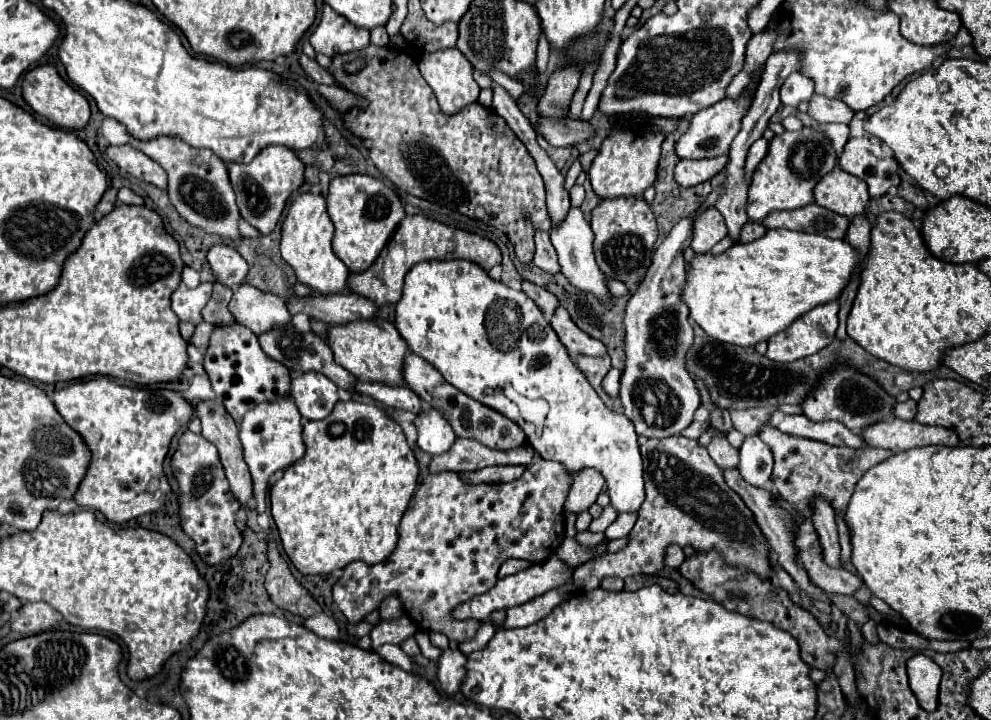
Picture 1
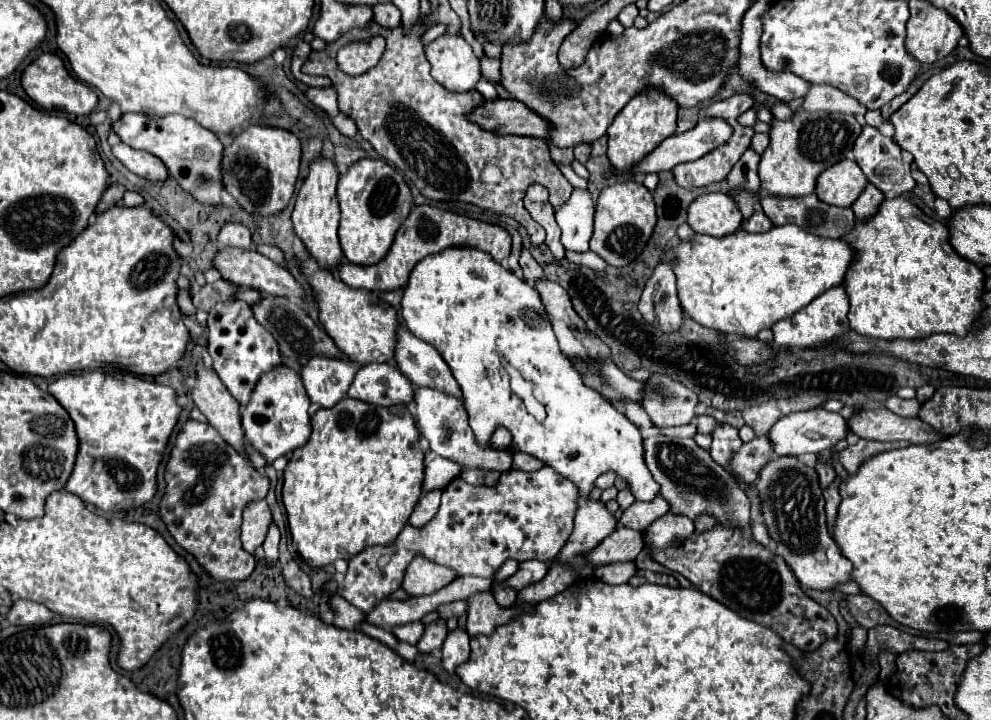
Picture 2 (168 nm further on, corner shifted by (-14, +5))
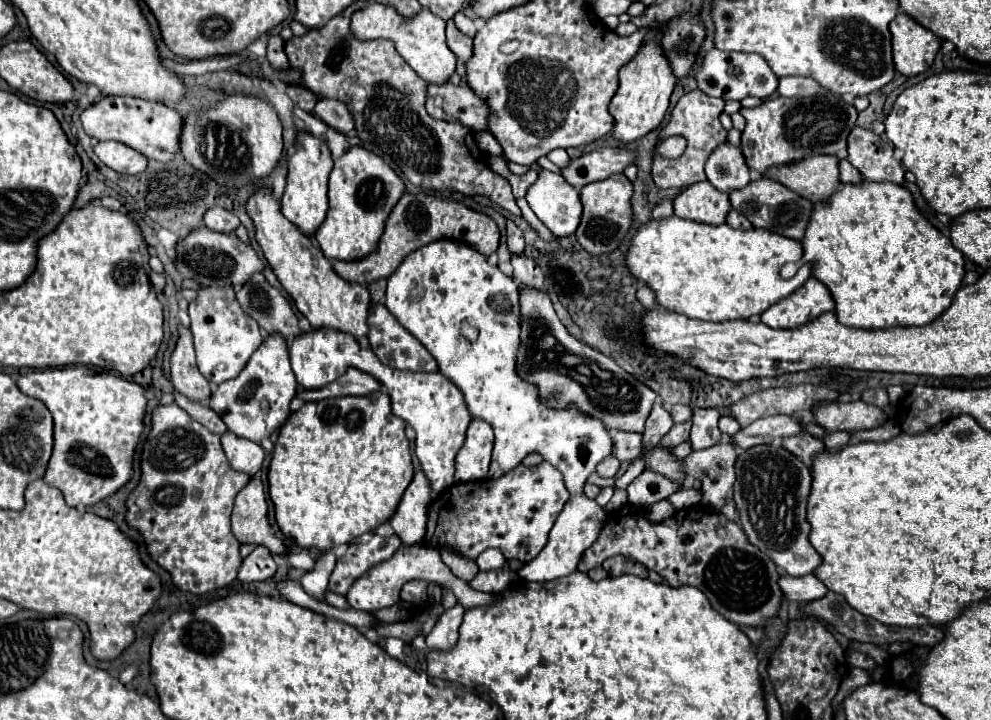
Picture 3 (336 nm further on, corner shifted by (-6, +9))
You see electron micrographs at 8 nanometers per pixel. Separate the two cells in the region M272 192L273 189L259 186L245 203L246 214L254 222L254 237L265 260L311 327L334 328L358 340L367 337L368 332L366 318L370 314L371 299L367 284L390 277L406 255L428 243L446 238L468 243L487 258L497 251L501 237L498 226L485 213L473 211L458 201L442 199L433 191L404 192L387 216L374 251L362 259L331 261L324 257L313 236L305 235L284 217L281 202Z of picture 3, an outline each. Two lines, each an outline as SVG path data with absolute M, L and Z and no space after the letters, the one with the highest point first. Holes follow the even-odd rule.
M259 186L247 199L245 209L247 216L254 222L254 237L264 258L285 292L314 329L334 328L358 340L367 337L366 318L371 307L367 285L342 279L332 268L331 260L324 257L313 236L305 235L284 217L281 202L272 192L273 189Z
M433 191L404 192L398 203L395 203L390 215L387 216L385 228L374 251L363 256L362 259L331 261L331 264L334 271L345 281L367 285L378 279L390 277L402 264L406 255L428 243L442 238L462 241L487 258L497 251L500 235L496 223L485 213L473 211L458 201L442 199Z

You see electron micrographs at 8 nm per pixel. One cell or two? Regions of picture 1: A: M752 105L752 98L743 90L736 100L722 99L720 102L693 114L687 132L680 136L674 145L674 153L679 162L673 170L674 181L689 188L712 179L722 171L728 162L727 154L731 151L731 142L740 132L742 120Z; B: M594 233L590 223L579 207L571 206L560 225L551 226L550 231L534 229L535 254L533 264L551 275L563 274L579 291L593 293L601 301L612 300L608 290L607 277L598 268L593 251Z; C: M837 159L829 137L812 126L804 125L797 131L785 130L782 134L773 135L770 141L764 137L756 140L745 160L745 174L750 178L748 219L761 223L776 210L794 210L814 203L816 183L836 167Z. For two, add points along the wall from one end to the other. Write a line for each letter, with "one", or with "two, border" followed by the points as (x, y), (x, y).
A: two, border (726, 155), (682, 158), (679, 160)
B: two, border (549, 231), (549, 241), (557, 255), (561, 272)
C: two, border (769, 141), (766, 155), (755, 167), (750, 178)

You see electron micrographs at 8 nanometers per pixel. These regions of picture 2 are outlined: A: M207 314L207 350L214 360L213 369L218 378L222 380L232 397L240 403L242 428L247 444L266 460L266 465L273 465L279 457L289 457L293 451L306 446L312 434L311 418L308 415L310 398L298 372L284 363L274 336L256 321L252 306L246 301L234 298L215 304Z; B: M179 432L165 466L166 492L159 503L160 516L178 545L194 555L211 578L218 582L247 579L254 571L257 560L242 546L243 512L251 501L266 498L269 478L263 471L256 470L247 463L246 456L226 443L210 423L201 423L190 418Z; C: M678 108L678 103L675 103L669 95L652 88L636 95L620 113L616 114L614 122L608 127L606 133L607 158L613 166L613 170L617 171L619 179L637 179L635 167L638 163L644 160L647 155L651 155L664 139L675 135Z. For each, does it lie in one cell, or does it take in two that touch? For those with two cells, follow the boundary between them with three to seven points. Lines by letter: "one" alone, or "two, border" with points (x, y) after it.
A: two, border (284, 363), (267, 371), (255, 383), (249, 396), (249, 401), (241, 406)
B: one
C: one

